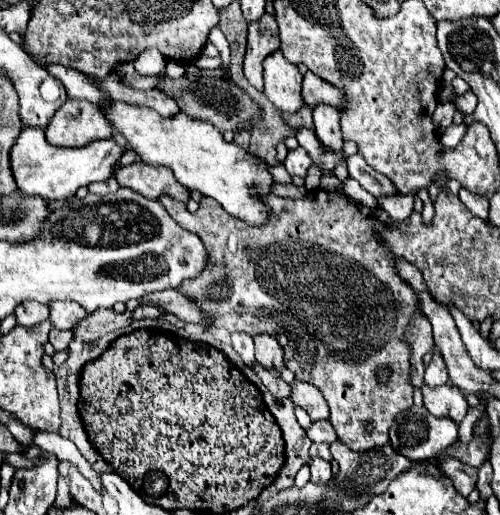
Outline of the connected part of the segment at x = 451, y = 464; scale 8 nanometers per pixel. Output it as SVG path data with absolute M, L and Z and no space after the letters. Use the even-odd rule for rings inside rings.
M443 456L441 460L435 460L435 464L443 476L453 480L453 486L461 496L467 498L473 492L477 484L477 468L463 464L461 460L455 460L453 456Z

